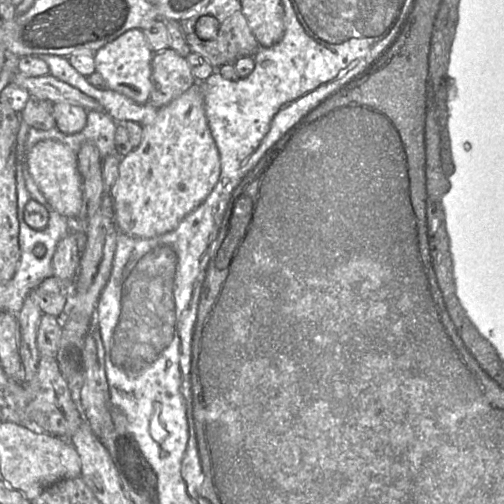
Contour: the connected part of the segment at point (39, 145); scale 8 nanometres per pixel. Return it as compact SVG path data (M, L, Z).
M47 139L37 142L25 157L28 172L49 206L66 218L78 219L84 213L85 199L75 153L67 145Z

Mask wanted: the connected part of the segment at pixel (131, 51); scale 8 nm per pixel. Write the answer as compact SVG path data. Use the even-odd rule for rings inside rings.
M133 28L94 52L96 72L102 75L109 89L120 92L139 104L145 104L149 102L152 90L153 54L143 30Z

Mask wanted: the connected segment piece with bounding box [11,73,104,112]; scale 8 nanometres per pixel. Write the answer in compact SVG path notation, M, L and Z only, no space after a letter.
M16 73L11 83L26 89L31 97L39 100L49 100L53 103L66 102L88 111L104 112L103 106L94 98L50 74L29 77Z

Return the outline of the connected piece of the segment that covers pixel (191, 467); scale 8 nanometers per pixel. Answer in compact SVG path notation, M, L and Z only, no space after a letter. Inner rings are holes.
M194 417L190 427L189 441L181 462L180 474L193 498L199 495L199 489L204 481L204 473L197 447Z

